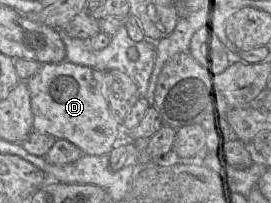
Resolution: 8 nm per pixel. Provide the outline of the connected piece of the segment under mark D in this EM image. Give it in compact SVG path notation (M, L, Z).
M63 61L43 64L26 83L30 91L34 131L69 141L80 149L82 155L90 156L108 155L122 140L122 127L110 118L103 97L103 72Z

